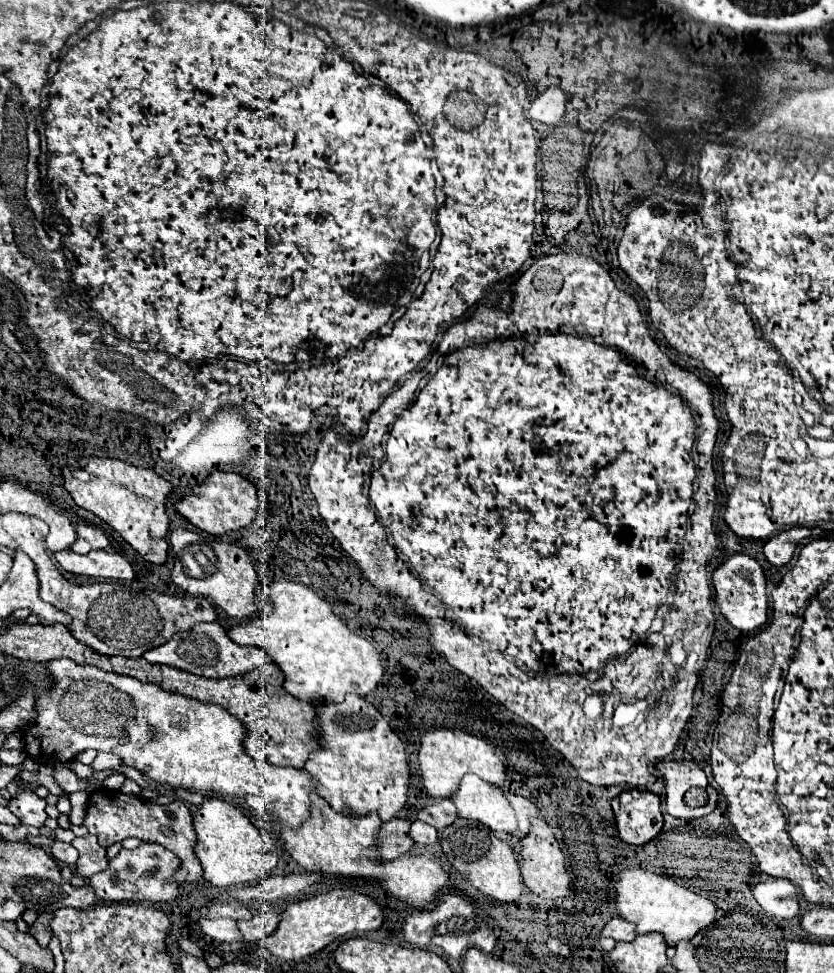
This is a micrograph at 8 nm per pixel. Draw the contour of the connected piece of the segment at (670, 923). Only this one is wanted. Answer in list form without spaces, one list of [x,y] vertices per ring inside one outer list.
[[[645,869],[623,871],[617,879],[615,889],[617,889],[617,909],[621,917],[635,923],[637,925],[635,931],[639,935],[659,931],[669,945],[675,945],[679,941],[691,941],[701,929],[709,927],[721,915],[721,911],[711,899],[693,893],[691,889],[671,881],[669,877]]]

